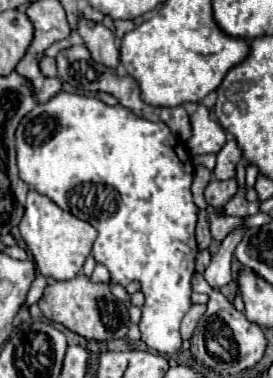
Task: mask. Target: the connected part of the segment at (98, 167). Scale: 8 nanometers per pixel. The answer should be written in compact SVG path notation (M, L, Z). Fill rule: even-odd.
M58 92L54 98L50 98L44 104L36 104L36 108L26 114L16 130L16 160L18 160L18 170L20 170L20 178L36 192L48 196L54 204L58 204L62 210L70 212L72 216L90 222L96 230L98 230L98 238L94 242L94 258L96 262L102 262L108 270L110 270L110 284L122 284L128 286L132 280L142 282L142 292L144 292L144 306L142 306L142 320L140 320L140 332L142 332L142 342L160 352L160 354L174 354L180 350L182 346L182 338L180 338L180 322L182 316L186 314L186 310L190 310L192 302L190 302L190 280L194 274L194 258L198 252L196 246L196 238L194 238L194 226L196 226L196 206L192 202L192 192L190 192L190 184L192 184L192 176L194 176L194 164L192 158L186 154L180 154L180 142L178 138L172 136L170 128L164 122L150 122L144 120L140 116L136 116L132 110L116 104L116 106L108 106L98 98L90 98L90 96L80 96L80 94L70 94L70 92Z

